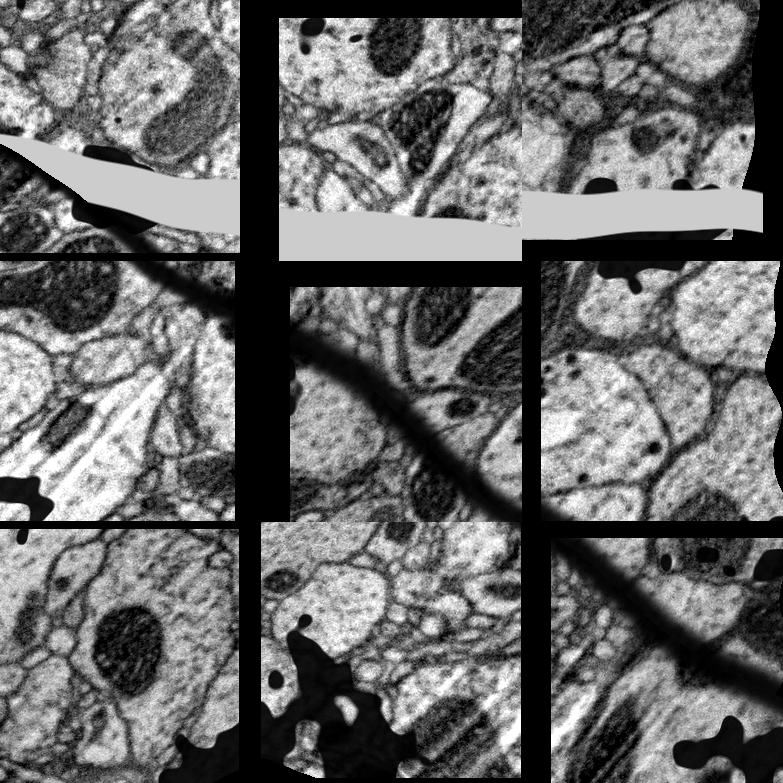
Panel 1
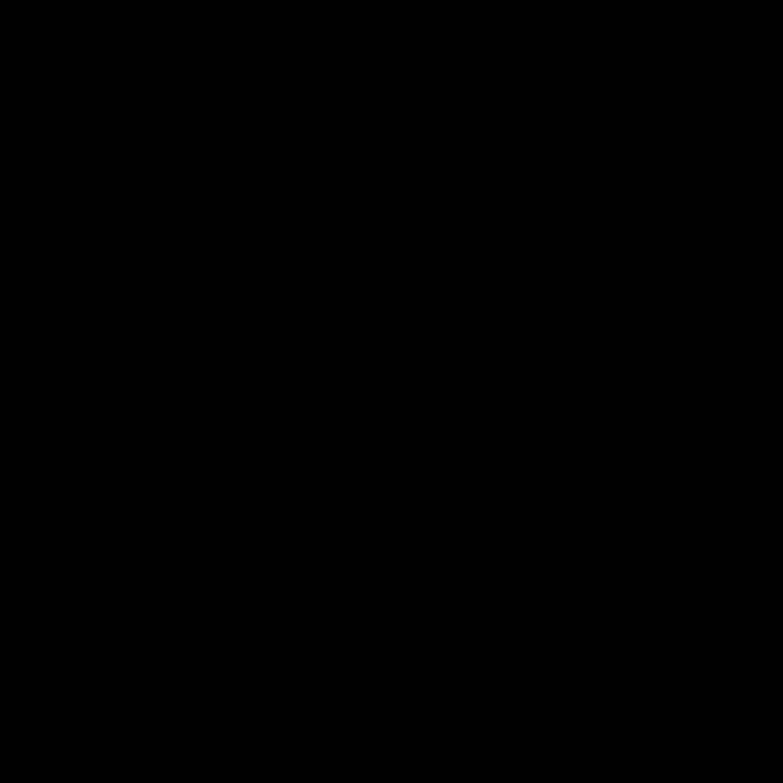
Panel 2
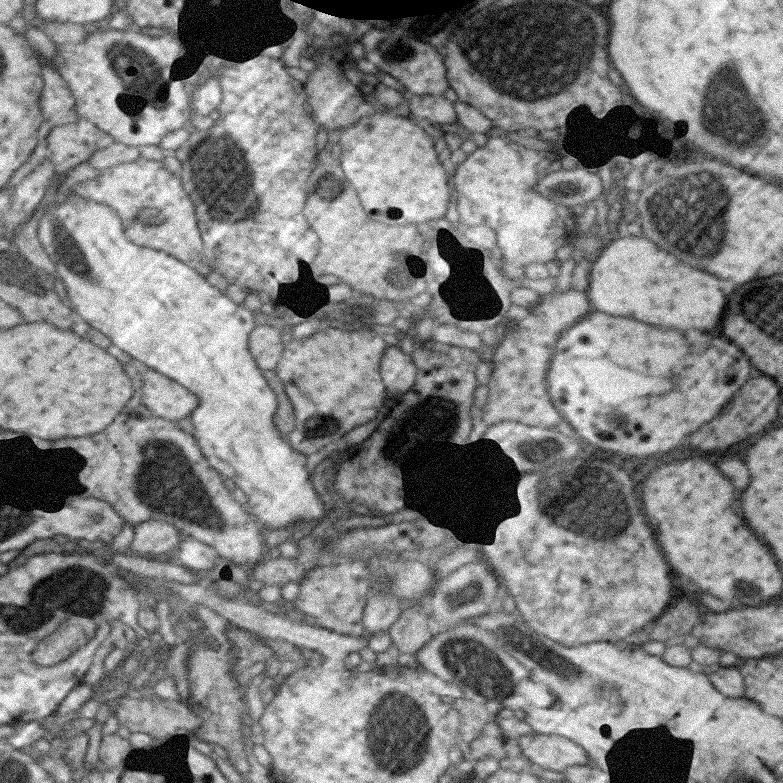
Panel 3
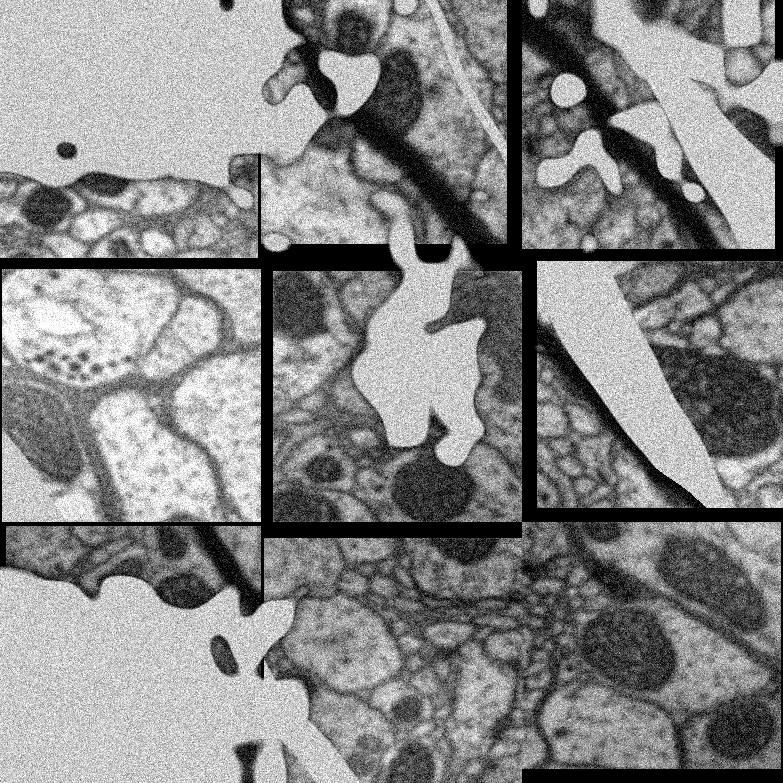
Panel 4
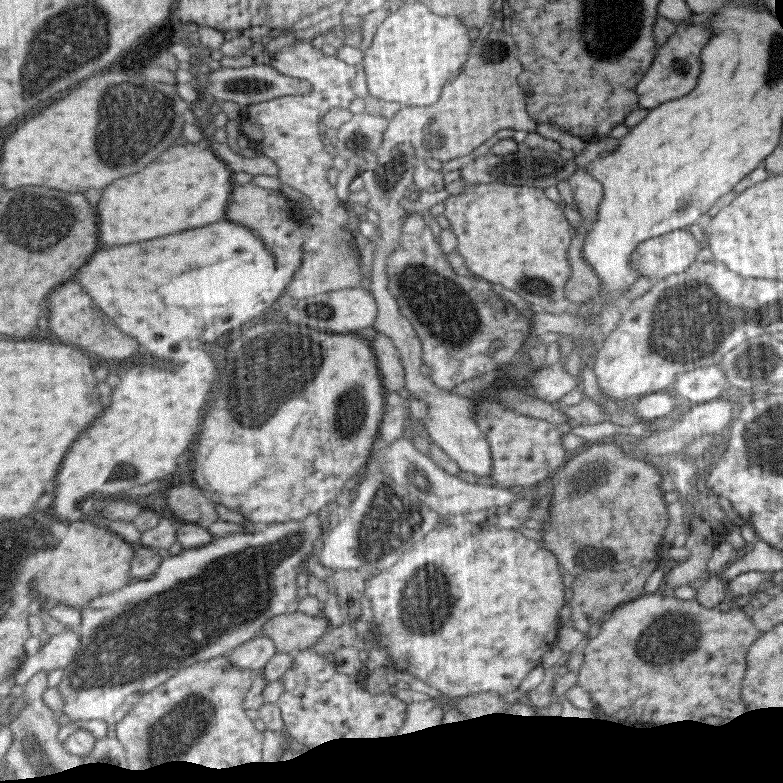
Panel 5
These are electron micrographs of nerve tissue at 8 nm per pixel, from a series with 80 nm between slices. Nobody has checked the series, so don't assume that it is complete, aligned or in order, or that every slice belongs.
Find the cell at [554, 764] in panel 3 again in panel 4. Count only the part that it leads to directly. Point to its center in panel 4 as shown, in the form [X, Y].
[542, 421]

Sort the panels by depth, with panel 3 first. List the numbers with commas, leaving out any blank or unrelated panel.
3, 5, 1, 4

